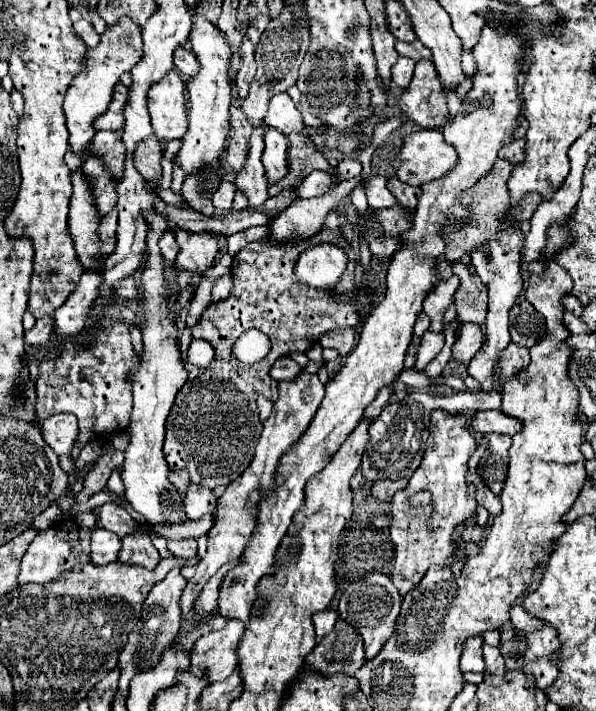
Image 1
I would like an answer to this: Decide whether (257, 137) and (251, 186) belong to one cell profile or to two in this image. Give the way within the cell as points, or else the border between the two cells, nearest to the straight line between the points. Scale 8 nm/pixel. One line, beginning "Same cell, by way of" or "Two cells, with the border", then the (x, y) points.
Same cell, by way of (250, 184)

